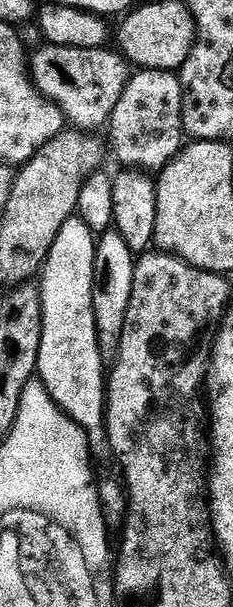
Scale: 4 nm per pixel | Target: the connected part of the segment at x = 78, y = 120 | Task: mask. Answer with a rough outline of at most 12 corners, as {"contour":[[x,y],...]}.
{"contour":[[45,43],[37,90],[78,130],[105,129],[128,78],[119,51]]}

